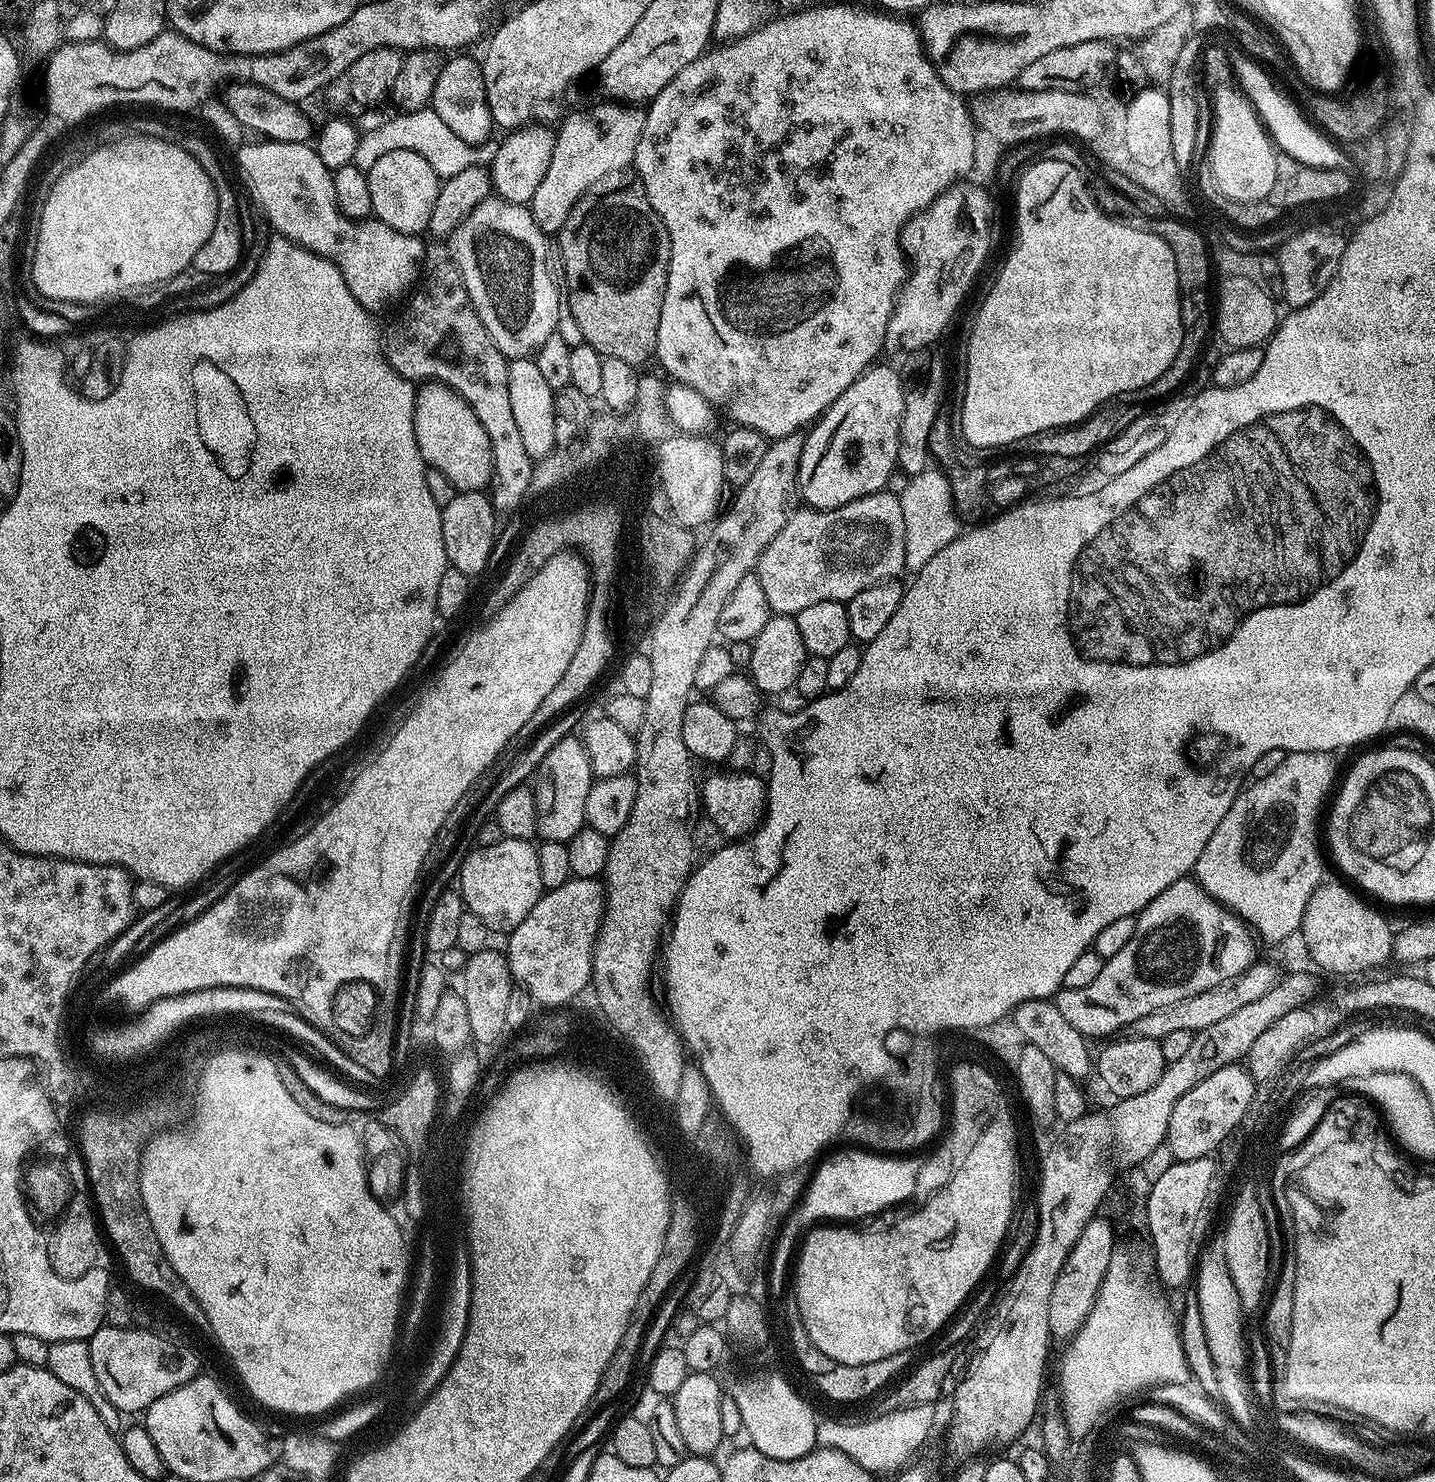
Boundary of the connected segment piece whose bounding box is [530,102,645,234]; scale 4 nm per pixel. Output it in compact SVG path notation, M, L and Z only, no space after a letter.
M627 102L596 104L585 116L568 116L556 132L554 154L546 178L534 190L530 211L545 234L559 233L570 210L594 182L611 172L623 172L635 161L638 138L644 129L645 113Z

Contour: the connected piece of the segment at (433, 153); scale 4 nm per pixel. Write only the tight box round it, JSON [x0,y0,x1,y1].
[353,107,499,180]

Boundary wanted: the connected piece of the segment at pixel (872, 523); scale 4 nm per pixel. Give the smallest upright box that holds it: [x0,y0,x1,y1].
[754,491,906,614]

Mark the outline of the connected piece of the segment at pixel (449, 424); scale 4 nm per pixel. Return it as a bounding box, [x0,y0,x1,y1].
[414,382,492,492]

